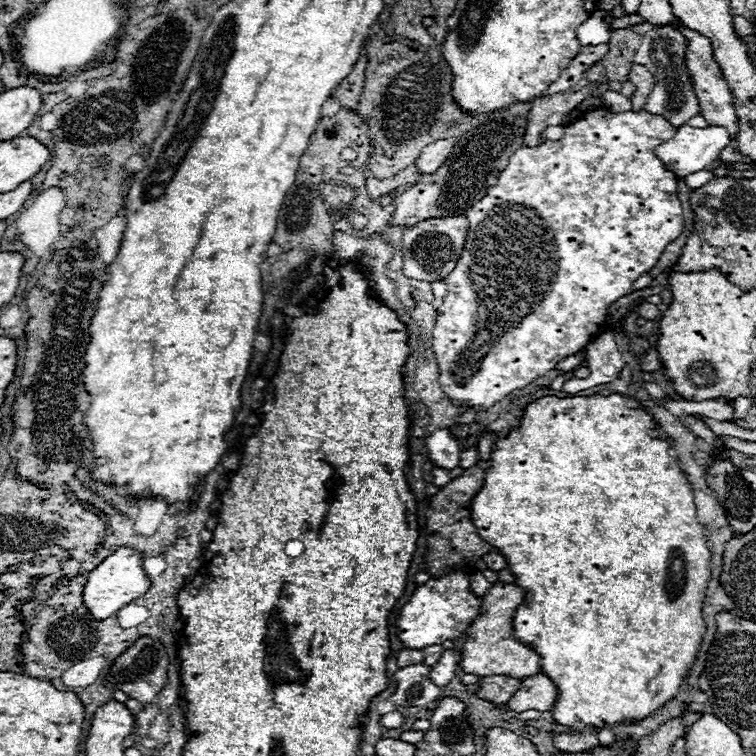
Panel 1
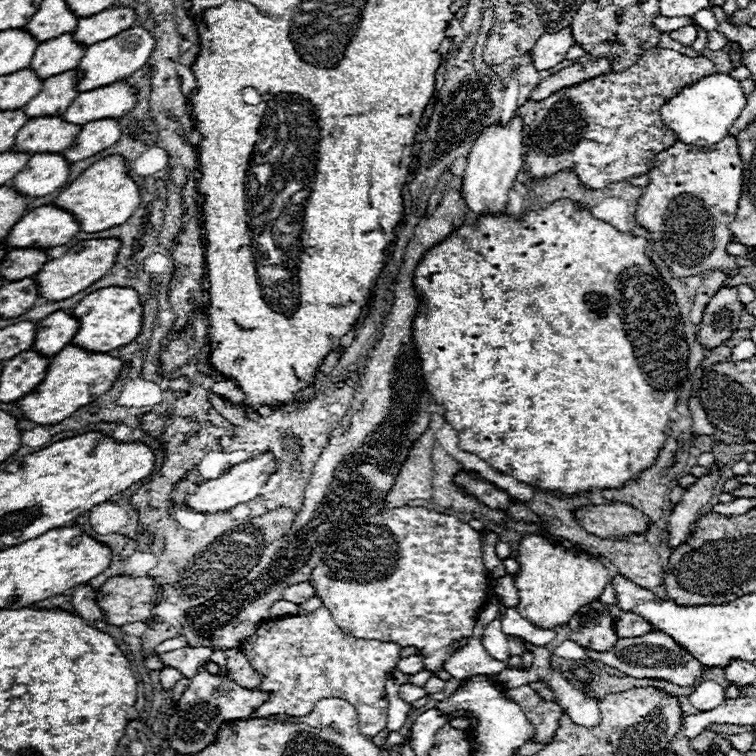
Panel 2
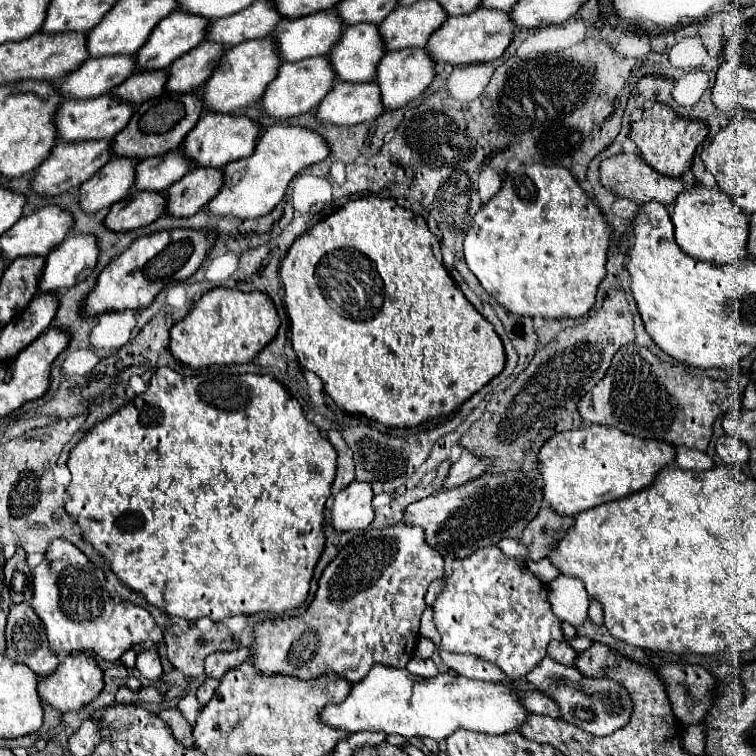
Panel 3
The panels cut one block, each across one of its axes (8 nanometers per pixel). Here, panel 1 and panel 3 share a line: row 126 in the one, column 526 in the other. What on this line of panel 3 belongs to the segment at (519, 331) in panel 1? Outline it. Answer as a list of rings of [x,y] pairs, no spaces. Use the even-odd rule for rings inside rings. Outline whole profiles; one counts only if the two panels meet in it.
[[[496,544],[480,548],[468,558],[454,558],[452,572],[444,578],[442,592],[434,602],[434,624],[442,636],[442,650],[472,654],[492,662],[514,680],[524,678],[546,656],[546,648],[552,640],[564,638],[562,622],[550,608],[546,586],[528,570],[526,564],[504,556]]]

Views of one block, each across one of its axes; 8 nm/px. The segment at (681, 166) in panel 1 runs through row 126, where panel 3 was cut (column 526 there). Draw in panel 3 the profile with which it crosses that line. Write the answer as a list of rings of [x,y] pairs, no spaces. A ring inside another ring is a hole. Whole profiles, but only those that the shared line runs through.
[[[376,664],[368,676],[352,686],[350,696],[342,704],[328,704],[320,718],[326,726],[346,732],[382,730],[404,738],[428,736],[444,740],[452,732],[464,728],[484,734],[508,734],[528,720],[528,708],[522,704],[520,692],[538,690],[526,680],[514,684],[468,680],[464,676],[438,674],[434,678],[416,678],[406,668],[390,668]]]

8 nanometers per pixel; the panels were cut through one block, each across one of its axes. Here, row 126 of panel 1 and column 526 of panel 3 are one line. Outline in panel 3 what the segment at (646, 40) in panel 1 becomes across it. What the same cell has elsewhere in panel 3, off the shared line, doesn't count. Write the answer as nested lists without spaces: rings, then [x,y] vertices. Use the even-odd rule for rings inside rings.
[[[546,656],[528,676],[532,686],[540,686],[540,690],[558,702],[562,718],[594,736],[608,736],[630,722],[632,716],[632,698],[628,690],[614,680],[594,680],[582,676],[576,668],[564,666],[550,656]]]

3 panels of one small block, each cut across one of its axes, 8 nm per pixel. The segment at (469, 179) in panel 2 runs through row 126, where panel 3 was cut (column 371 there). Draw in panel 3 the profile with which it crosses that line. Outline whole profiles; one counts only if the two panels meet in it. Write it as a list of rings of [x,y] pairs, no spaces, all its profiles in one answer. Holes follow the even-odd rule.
[[[352,482],[334,496],[332,526],[340,532],[364,530],[374,520],[372,486],[368,482]]]

